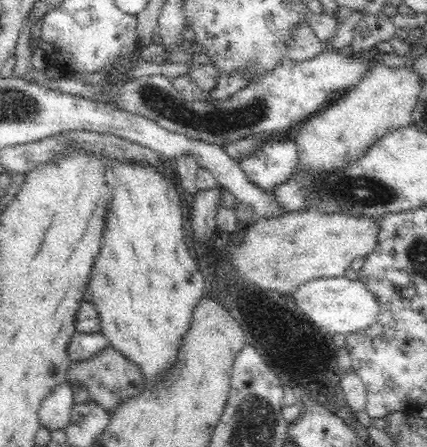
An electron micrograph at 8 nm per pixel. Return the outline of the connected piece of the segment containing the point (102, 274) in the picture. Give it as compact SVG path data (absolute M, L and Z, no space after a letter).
M112 157L107 164L107 170L109 171L105 176L108 176L109 181L106 182L106 185L112 191L112 198L110 198L107 211L105 212L105 223L100 248L98 254L95 256L92 270L89 272L90 276L87 280L87 288L90 293L90 301L95 304L99 314L102 334L108 338L110 346L122 352L132 362L140 365L144 379L146 379L146 384L148 384L160 373L167 371L169 366L174 362L175 354L179 349L183 336L188 332L190 321L192 320L193 307L204 296L207 282L204 274L200 274L196 261L192 260L192 254L189 252L188 245L186 244L186 231L184 231L185 209L182 207L183 193L178 186L174 186L172 182L168 182L168 178L160 173L154 165L144 162L120 160Z

